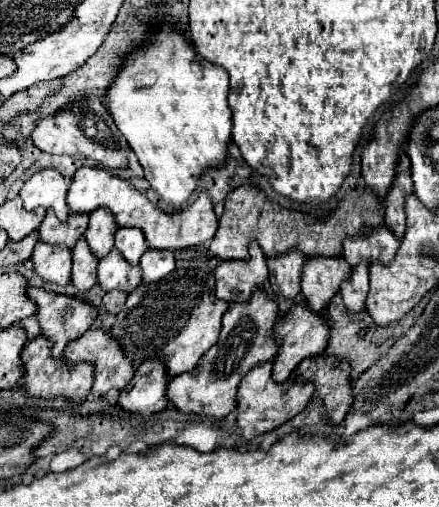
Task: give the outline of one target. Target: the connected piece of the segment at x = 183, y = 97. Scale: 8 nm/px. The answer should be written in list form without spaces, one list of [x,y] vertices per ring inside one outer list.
[[[164,27],[142,51],[126,55],[106,101],[116,127],[138,157],[146,181],[172,205],[184,205],[196,189],[198,175],[224,161],[232,135],[232,115],[224,101],[228,75],[222,67],[196,57],[184,35]]]

